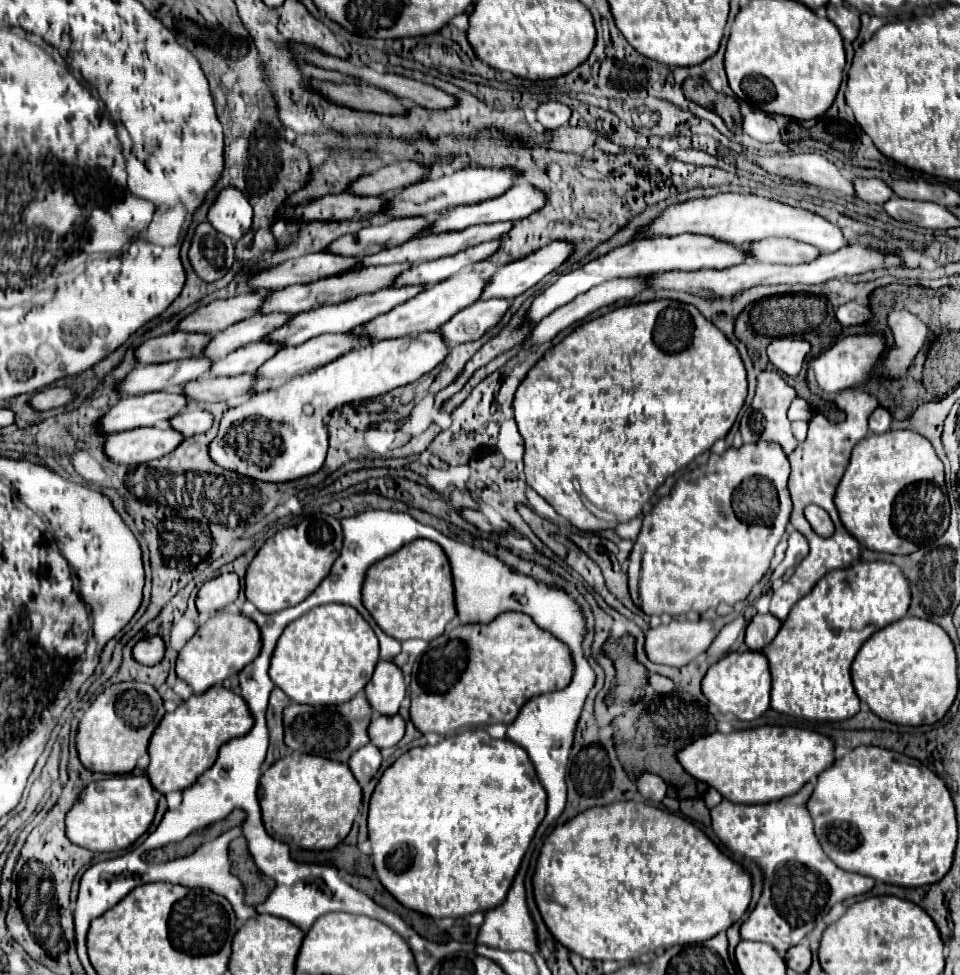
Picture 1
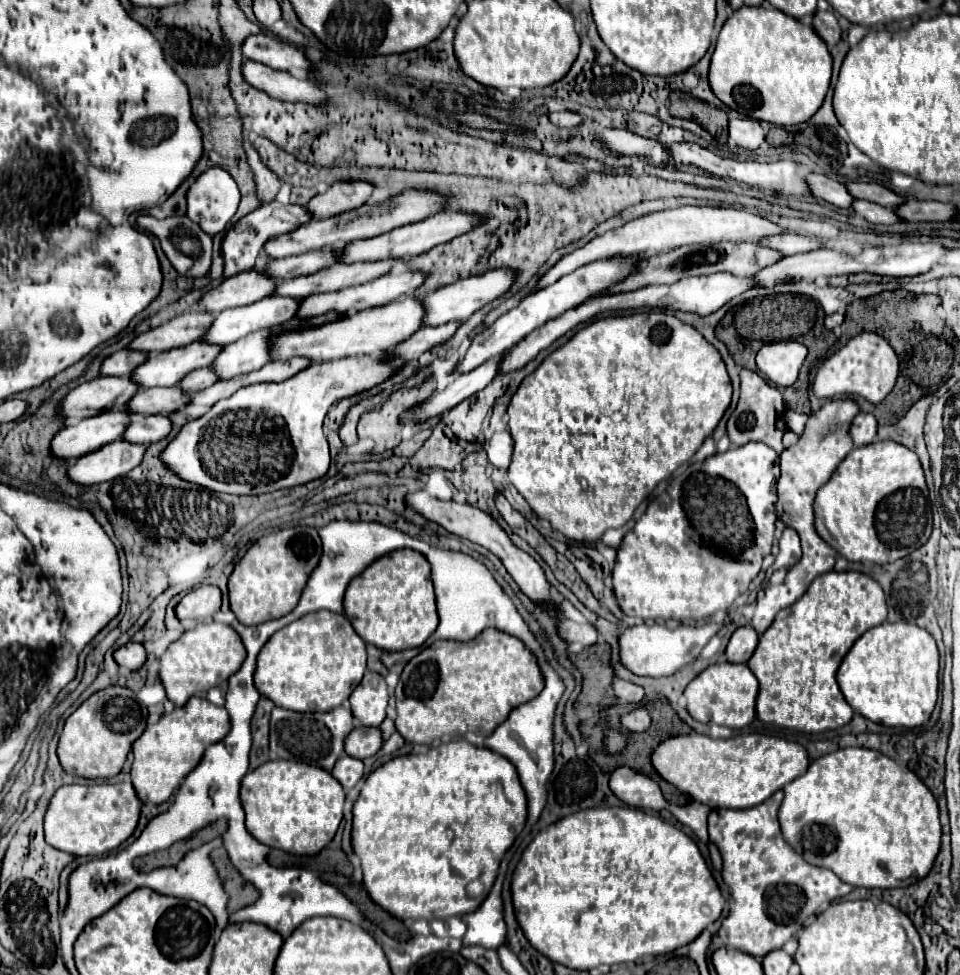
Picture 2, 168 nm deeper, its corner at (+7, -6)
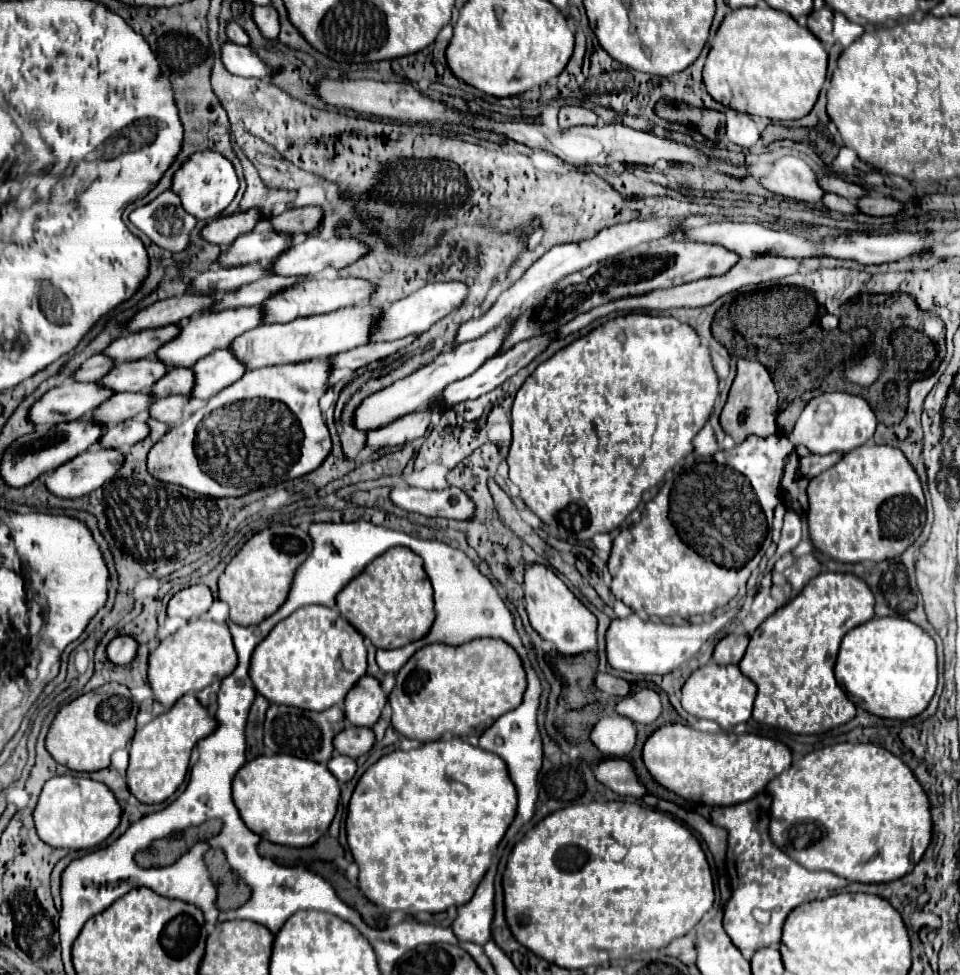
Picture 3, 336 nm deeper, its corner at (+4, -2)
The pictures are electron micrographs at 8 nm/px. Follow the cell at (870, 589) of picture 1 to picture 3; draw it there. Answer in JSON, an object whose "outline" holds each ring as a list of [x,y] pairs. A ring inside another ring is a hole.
{"outline":[[[820,573],[818,577],[814,577],[800,591],[796,599],[782,605],[750,635],[746,655],[742,657],[738,667],[758,687],[752,719],[756,723],[764,723],[800,735],[822,733],[850,721],[856,715],[856,707],[846,697],[846,693],[838,687],[834,679],[834,663],[836,663],[842,637],[850,629],[858,627],[860,623],[872,617],[874,617],[874,597],[862,579],[850,573]]]}

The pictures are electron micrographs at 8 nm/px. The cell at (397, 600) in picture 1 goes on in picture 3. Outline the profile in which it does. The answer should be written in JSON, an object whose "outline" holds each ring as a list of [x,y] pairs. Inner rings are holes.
{"outline":[[[392,547],[376,557],[358,577],[354,577],[336,597],[336,607],[348,623],[368,637],[378,649],[398,649],[422,639],[434,623],[432,585],[422,559],[406,547]]]}

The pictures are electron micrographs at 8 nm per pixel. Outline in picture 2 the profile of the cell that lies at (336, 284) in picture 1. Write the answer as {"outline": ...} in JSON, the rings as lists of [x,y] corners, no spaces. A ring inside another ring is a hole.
{"outline":[[[269,295],[257,303],[251,303],[249,307],[233,307],[229,311],[221,311],[203,339],[217,345],[235,343],[253,331],[279,325],[295,317],[299,305],[301,299]]]}

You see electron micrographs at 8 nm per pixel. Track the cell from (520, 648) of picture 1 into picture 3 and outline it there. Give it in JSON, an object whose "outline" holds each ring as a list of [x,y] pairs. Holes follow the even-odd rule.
{"outline":[[[474,639],[452,647],[432,643],[418,649],[396,673],[396,685],[388,695],[392,727],[410,739],[432,741],[444,733],[464,737],[476,728],[487,729],[504,713],[522,703],[526,673],[518,653],[500,639]]]}

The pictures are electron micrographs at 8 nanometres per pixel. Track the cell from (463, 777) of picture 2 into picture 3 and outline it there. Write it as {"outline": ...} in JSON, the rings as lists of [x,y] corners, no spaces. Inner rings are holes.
{"outline":[[[458,737],[430,741],[410,753],[394,751],[382,757],[358,779],[348,805],[346,835],[354,863],[360,869],[362,893],[388,911],[440,913],[468,903],[488,871],[498,843],[514,821],[516,805],[516,789],[504,761]]]}

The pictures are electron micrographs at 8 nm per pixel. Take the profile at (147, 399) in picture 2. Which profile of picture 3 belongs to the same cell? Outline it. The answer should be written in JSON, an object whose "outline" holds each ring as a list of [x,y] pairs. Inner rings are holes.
{"outline":[[[116,393],[100,407],[96,407],[90,419],[94,423],[100,423],[102,427],[110,427],[112,423],[120,423],[138,413],[148,411],[150,401],[150,393]]]}

